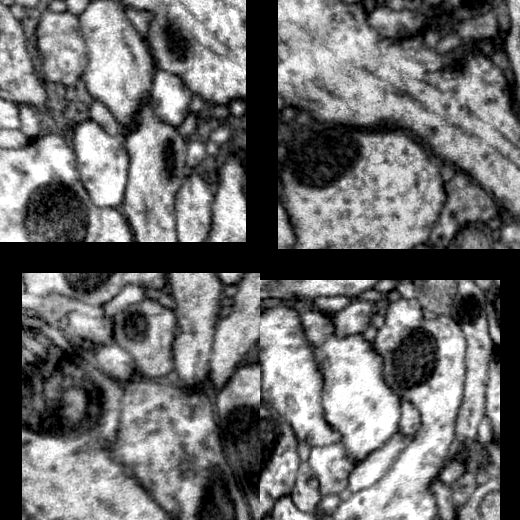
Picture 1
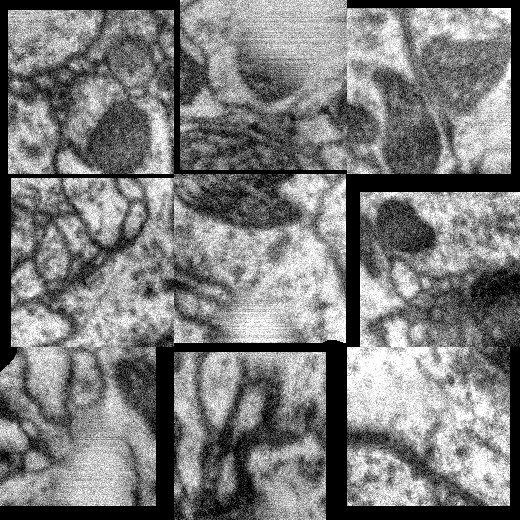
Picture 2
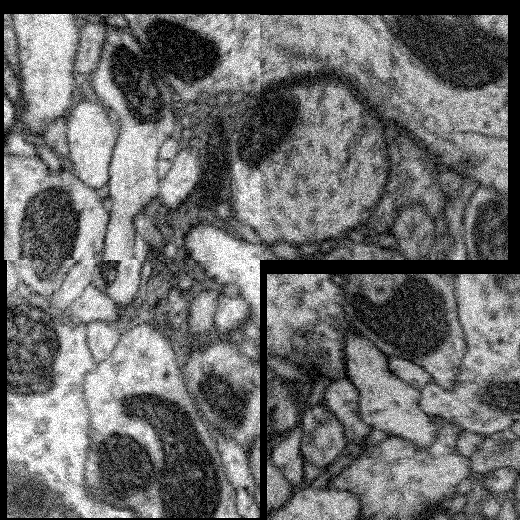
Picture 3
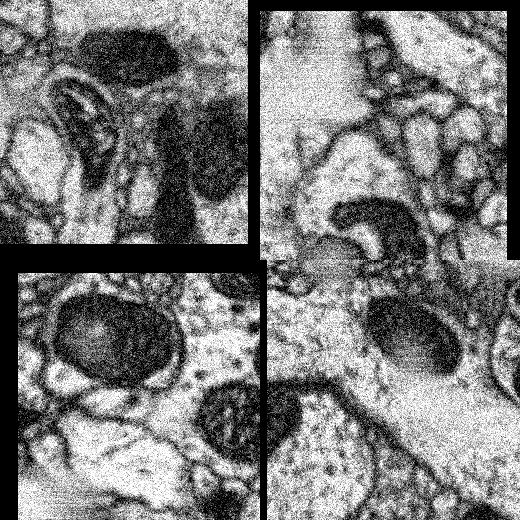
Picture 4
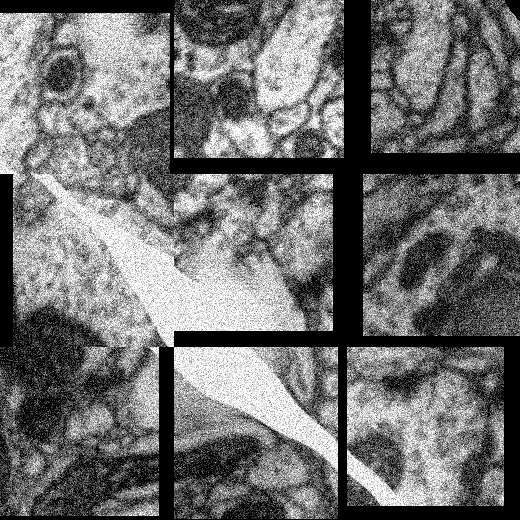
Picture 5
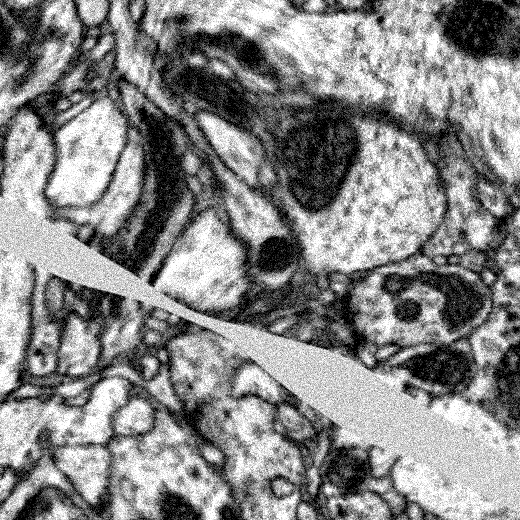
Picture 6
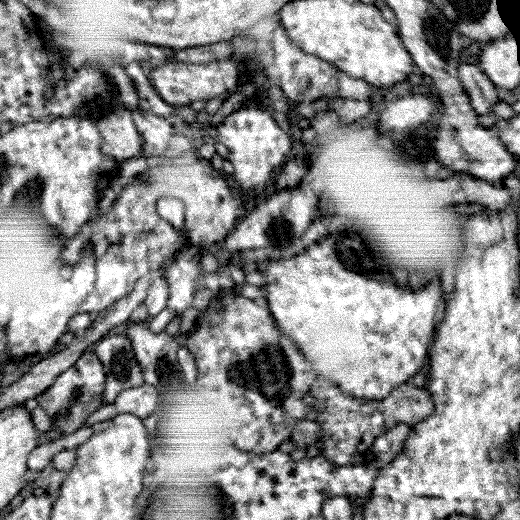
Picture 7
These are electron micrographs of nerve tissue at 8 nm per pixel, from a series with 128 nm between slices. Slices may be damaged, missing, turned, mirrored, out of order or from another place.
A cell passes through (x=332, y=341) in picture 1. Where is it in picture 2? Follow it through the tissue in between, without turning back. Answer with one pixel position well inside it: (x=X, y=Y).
(x=91, y=188)

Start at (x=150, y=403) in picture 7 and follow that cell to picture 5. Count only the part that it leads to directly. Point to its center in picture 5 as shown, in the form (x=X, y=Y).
(x=283, y=121)

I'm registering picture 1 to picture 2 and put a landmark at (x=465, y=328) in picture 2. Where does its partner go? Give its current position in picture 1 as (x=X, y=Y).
(x=236, y=161)

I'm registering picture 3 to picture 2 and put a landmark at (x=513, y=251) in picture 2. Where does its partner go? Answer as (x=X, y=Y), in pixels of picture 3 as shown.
(x=268, y=57)

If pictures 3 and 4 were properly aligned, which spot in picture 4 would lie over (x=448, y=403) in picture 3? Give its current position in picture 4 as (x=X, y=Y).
(x=180, y=434)

